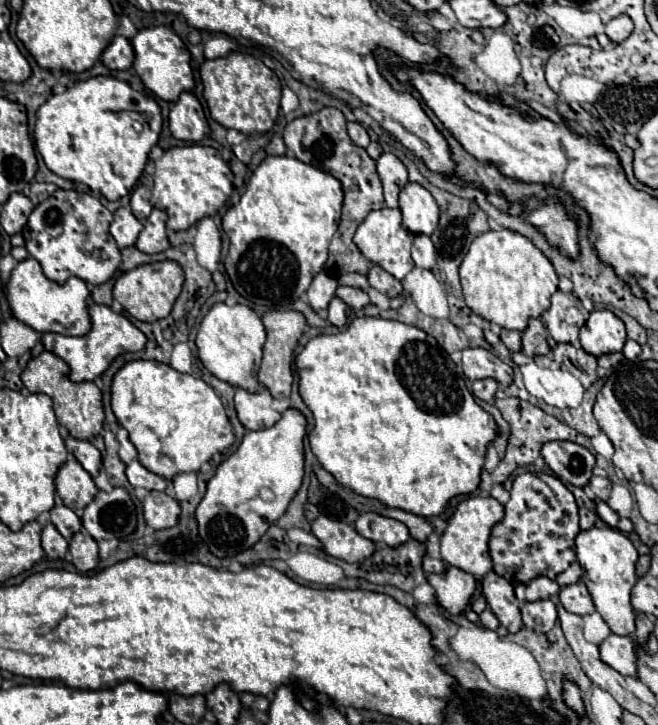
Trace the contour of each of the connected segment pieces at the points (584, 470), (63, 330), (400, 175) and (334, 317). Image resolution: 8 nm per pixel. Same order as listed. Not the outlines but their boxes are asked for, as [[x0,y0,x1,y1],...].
[[542,441,596,487],[4,257,92,335],[376,153,408,207],[328,299,352,327]]

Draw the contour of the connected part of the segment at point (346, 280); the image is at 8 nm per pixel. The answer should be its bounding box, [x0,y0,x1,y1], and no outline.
[338,273,368,291]

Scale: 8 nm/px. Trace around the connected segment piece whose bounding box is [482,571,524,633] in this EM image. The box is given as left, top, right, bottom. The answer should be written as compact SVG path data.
M494 571L484 577L482 587L490 609L500 619L500 625L504 625L508 633L518 633L524 623L520 617L520 601L514 593L514 587L506 579L500 579Z

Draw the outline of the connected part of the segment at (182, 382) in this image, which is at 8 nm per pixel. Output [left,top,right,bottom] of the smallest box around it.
[112,361,234,479]

